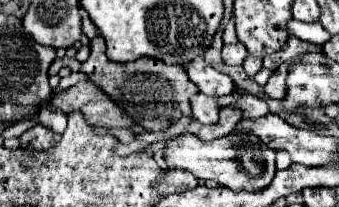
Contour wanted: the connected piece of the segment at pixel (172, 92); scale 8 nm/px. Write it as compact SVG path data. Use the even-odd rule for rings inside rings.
M101 36L91 40L91 56L81 64L81 72L85 72L93 84L97 84L111 100L115 100L137 124L149 132L163 132L181 116L191 116L189 98L199 92L179 64L165 64L149 56L129 64L111 62L105 56L105 42Z

